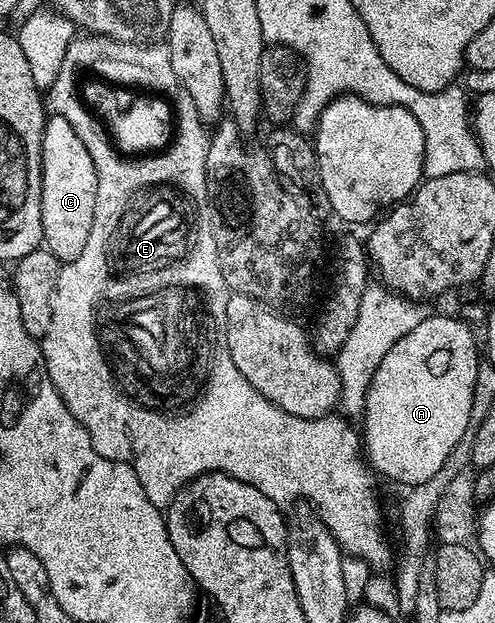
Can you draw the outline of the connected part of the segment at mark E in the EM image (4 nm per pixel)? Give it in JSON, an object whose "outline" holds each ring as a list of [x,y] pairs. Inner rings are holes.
{"outline":[[[95,35],[73,36],[70,47],[66,51],[66,59],[62,59],[62,71],[58,71],[58,79],[54,79],[52,86],[46,90],[46,109],[49,114],[64,117],[66,123],[70,123],[70,127],[74,127],[78,139],[82,139],[82,143],[86,143],[86,151],[90,151],[90,159],[94,159],[94,171],[98,175],[98,195],[96,196],[94,217],[100,217],[100,221],[94,221],[90,227],[90,235],[86,238],[86,247],[82,247],[82,255],[78,255],[78,259],[61,264],[58,287],[54,291],[54,315],[50,319],[50,331],[46,331],[46,335],[40,341],[40,349],[44,353],[44,369],[48,372],[48,378],[54,383],[58,395],[62,395],[70,415],[74,415],[74,419],[78,419],[78,423],[82,423],[82,427],[86,427],[94,451],[98,451],[98,455],[111,461],[128,462],[138,475],[138,483],[142,483],[142,491],[146,495],[146,499],[150,499],[150,503],[157,505],[161,511],[167,510],[180,489],[190,484],[195,477],[201,477],[203,473],[228,473],[242,483],[250,483],[254,487],[258,487],[258,491],[262,491],[262,495],[266,495],[266,499],[270,499],[275,505],[281,507],[288,507],[293,503],[307,503],[316,510],[316,516],[320,518],[320,522],[327,527],[330,535],[334,537],[341,550],[349,558],[351,558],[350,556],[357,557],[358,560],[373,565],[376,568],[373,570],[384,571],[388,564],[393,564],[394,557],[392,559],[392,553],[388,550],[388,541],[384,538],[384,529],[380,526],[380,501],[376,498],[377,478],[362,456],[361,434],[357,430],[355,433],[352,430],[353,422],[343,416],[299,417],[298,415],[290,415],[286,411],[274,407],[274,403],[270,403],[261,393],[254,391],[254,387],[250,387],[250,383],[246,383],[246,375],[242,375],[242,371],[238,371],[238,367],[234,367],[234,359],[230,355],[230,347],[226,339],[226,306],[232,292],[226,279],[222,279],[222,271],[218,267],[218,257],[204,259],[204,263],[198,263],[194,259],[194,263],[190,263],[188,267],[182,267],[184,263],[180,263],[186,257],[190,257],[194,235],[202,229],[212,231],[212,219],[206,195],[206,151],[208,150],[210,133],[205,122],[200,120],[198,107],[194,107],[194,99],[190,99],[186,87],[182,87],[178,75],[174,75],[174,67],[170,67],[167,48],[161,47],[159,44],[122,43],[121,41],[112,41],[109,37]],[[77,63],[97,69],[97,72],[104,73],[104,77],[116,77],[116,81],[140,81],[140,85],[156,85],[156,91],[168,89],[168,93],[172,93],[172,97],[176,97],[176,105],[180,105],[180,125],[167,151],[160,153],[160,161],[145,160],[144,165],[124,165],[124,161],[116,161],[116,157],[108,157],[108,145],[104,145],[104,137],[101,136],[100,129],[91,124],[89,117],[85,116],[84,110],[76,104],[76,98],[72,94],[72,81],[75,77]],[[174,265],[178,265],[176,267],[178,277],[168,277],[170,271],[158,273],[158,271],[170,269]]]}

